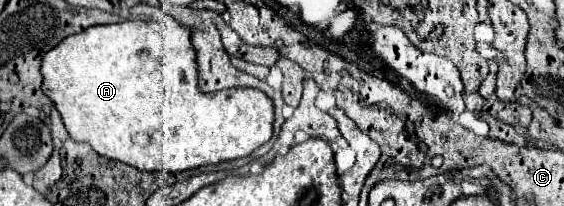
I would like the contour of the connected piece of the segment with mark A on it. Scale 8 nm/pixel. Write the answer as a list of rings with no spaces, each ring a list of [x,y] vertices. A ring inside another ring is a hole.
[[[168,18],[166,22],[120,22],[120,24],[110,24],[110,26],[92,26],[80,34],[64,38],[56,48],[52,48],[44,56],[42,64],[42,76],[44,76],[44,94],[54,102],[58,108],[64,126],[68,128],[70,136],[76,142],[88,142],[100,156],[114,158],[120,162],[126,162],[138,170],[168,170],[168,172],[180,172],[180,170],[190,170],[206,164],[218,164],[234,158],[244,158],[252,154],[256,148],[266,144],[272,138],[272,124],[274,124],[274,102],[268,98],[264,92],[258,88],[228,88],[222,92],[214,94],[202,94],[198,90],[198,80],[196,80],[196,70],[190,70],[190,56],[194,56],[192,42],[190,42],[190,30],[180,26],[174,18]]]

